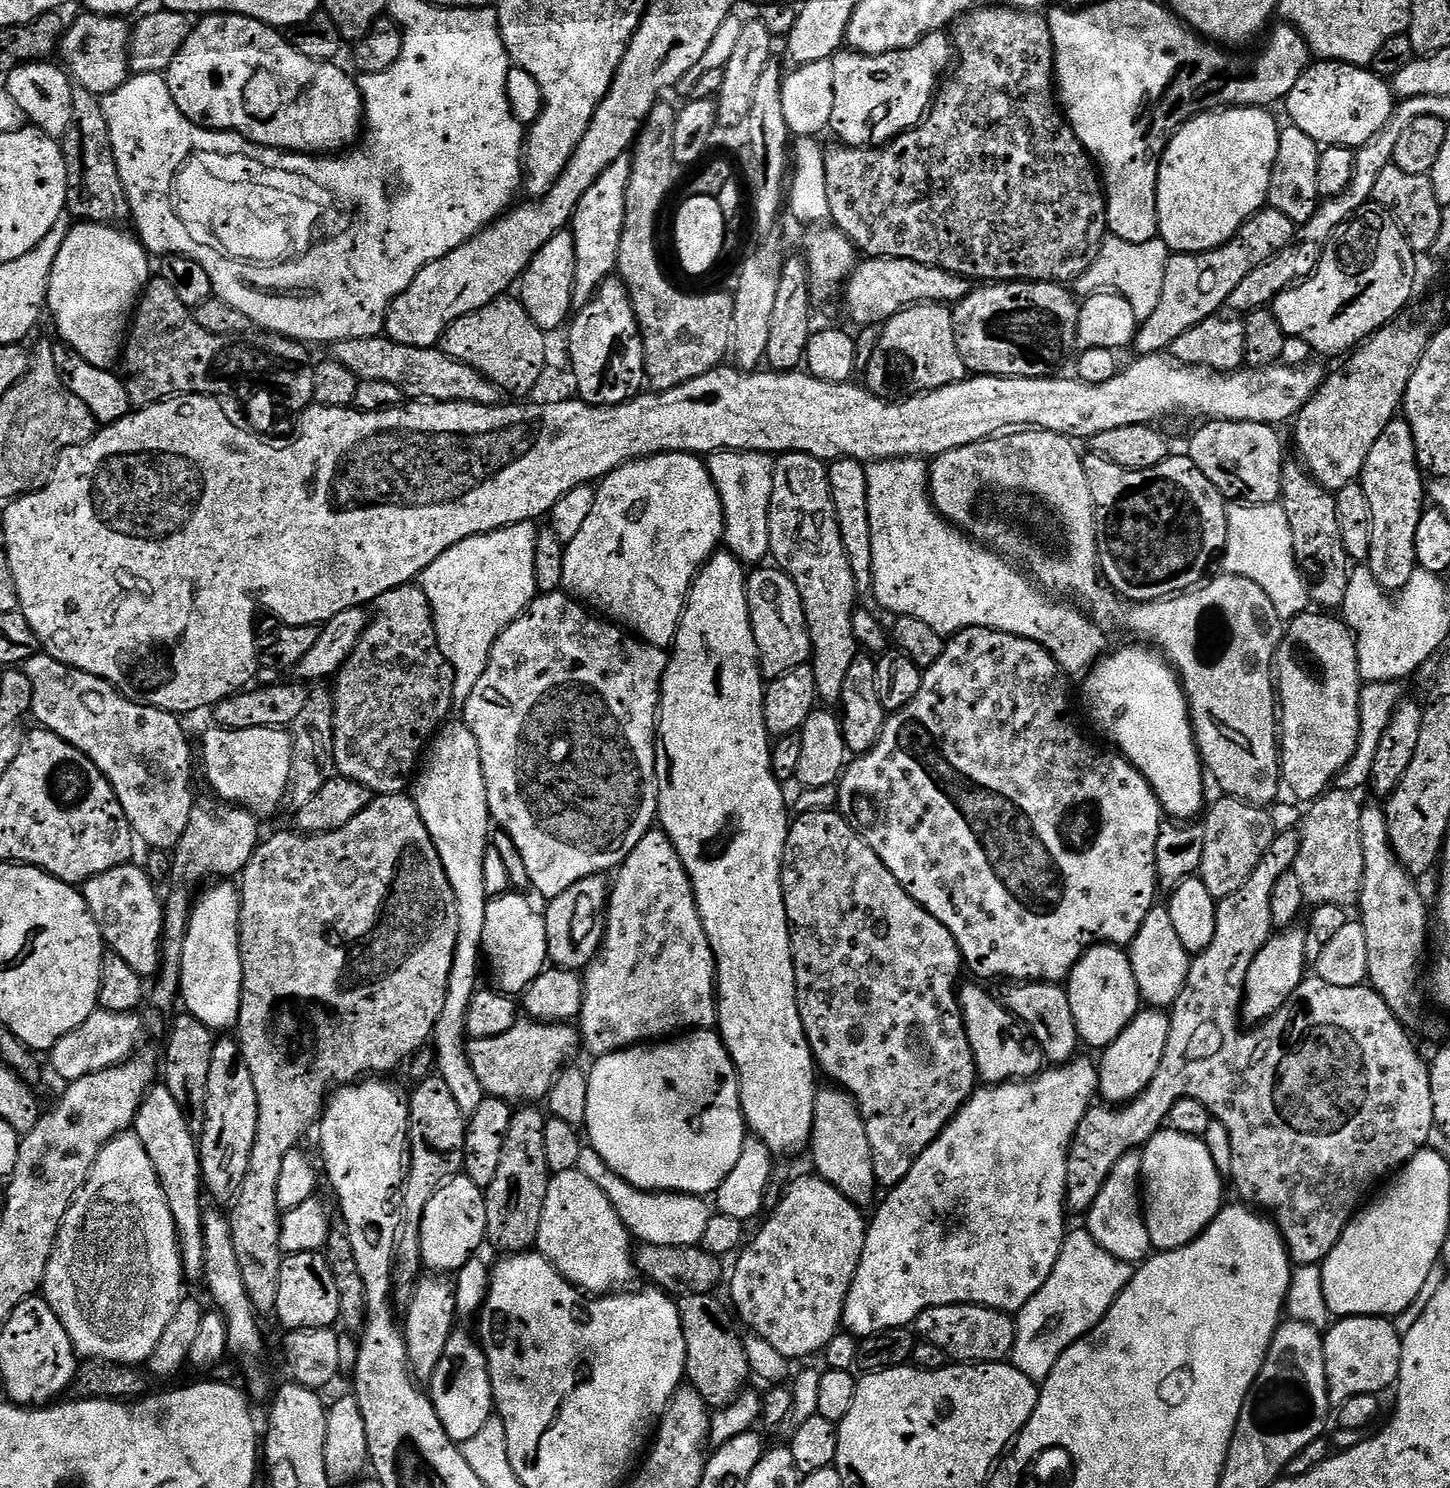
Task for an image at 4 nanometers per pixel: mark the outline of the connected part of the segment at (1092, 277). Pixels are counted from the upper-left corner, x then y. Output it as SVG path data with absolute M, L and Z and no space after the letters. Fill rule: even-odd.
M1109 235L1098 250L1098 258L1094 258L1090 270L1086 270L1086 274L1075 281L1075 291L1084 298L1094 292L1116 292L1130 302L1137 321L1143 322L1150 318L1150 314L1154 314L1154 310L1158 310L1158 298L1162 298L1162 278L1166 278L1169 255L1166 242L1159 238L1135 244Z

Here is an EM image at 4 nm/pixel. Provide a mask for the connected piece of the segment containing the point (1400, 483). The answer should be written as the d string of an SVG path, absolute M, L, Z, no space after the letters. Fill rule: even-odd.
M1397 418L1382 430L1378 442L1374 442L1366 458L1359 484L1366 490L1366 499L1370 501L1370 514L1374 514L1374 534L1370 538L1370 554L1366 566L1374 574L1378 586L1390 594L1398 593L1410 574L1417 570L1416 535L1418 522L1426 510L1426 479L1414 446L1414 434L1408 421Z

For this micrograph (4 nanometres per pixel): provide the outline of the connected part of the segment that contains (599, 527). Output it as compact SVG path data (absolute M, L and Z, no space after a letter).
M659 452L656 456L644 456L640 460L631 460L629 464L614 469L611 474L599 481L594 506L590 509L586 523L583 524L582 530L578 533L578 538L571 540L565 547L562 588L567 595L575 598L579 603L611 618L617 625L623 626L627 631L639 636L647 644L668 650L676 641L676 631L680 629L680 619L684 613L684 606L688 603L688 593L692 590L692 582L700 573L701 568L716 555L723 538L724 507L720 501L718 490L710 478L708 465L699 455L690 452Z

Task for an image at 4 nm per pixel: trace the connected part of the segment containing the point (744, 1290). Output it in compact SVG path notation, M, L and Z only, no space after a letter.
M815 1174L800 1176L788 1189L785 1187L780 1197L780 1203L769 1212L772 1213L769 1214L768 1221L757 1230L756 1237L753 1240L751 1237L743 1245L739 1255L735 1257L735 1260L737 1260L736 1269L732 1272L732 1300L730 1299L730 1304L738 1317L739 1323L745 1329L748 1327L747 1331L751 1335L770 1342L770 1346L774 1346L774 1350L778 1350L778 1354L782 1354L789 1362L796 1362L796 1360L804 1360L807 1356L814 1355L815 1352L816 1355L823 1353L824 1347L830 1342L830 1338L834 1338L836 1333L841 1331L844 1323L846 1298L850 1294L850 1286L858 1274L858 1262L862 1262L862 1250L866 1246L869 1221L860 1207L854 1202L850 1202L850 1198L846 1198L846 1194L834 1190L834 1186L830 1186L830 1182L826 1182L821 1176Z

